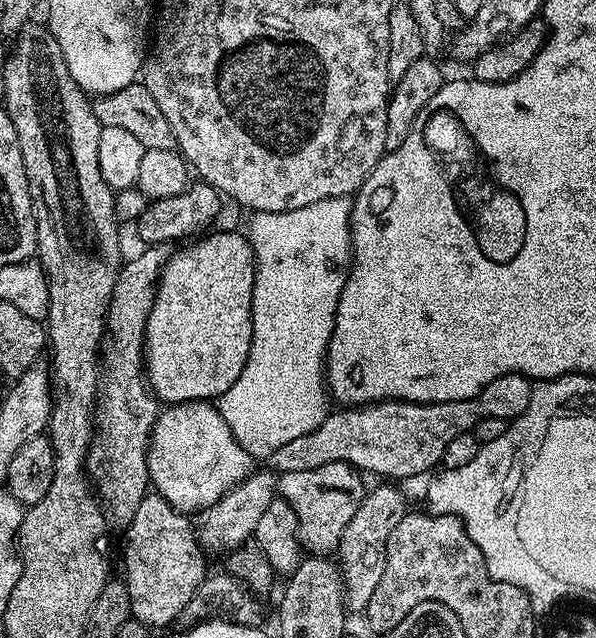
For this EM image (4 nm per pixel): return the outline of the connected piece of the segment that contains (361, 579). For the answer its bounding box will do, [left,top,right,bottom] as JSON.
[338,482,406,613]

